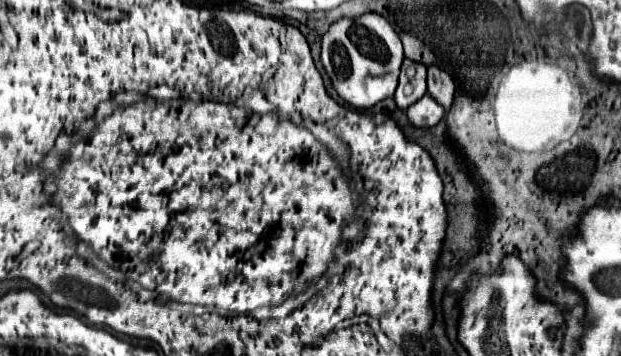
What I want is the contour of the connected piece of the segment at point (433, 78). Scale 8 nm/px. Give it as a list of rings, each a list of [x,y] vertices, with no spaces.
[[[428,65],[428,93],[440,105],[444,105],[446,111],[450,109],[452,97],[454,97],[454,81],[444,69],[440,69],[436,65]]]

